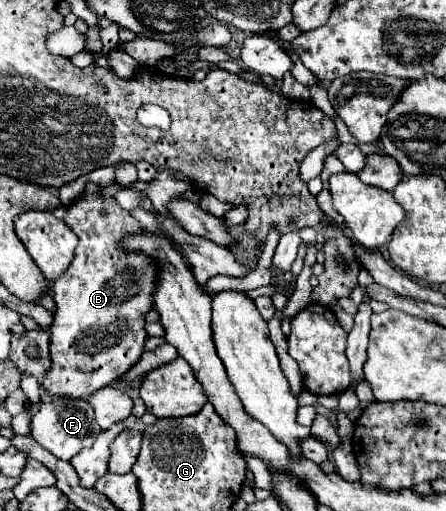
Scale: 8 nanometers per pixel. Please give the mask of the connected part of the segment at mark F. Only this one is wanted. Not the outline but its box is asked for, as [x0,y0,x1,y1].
[32,396,102,460]

